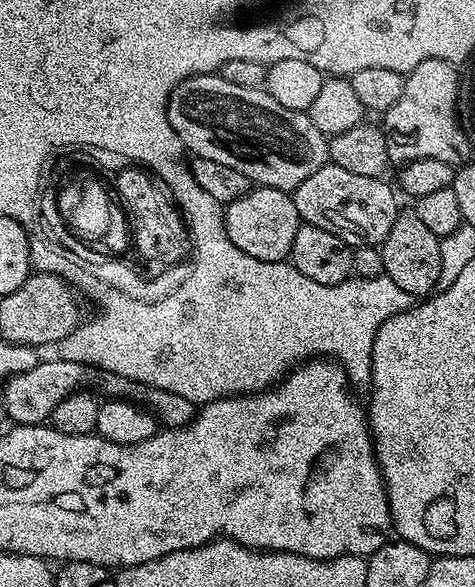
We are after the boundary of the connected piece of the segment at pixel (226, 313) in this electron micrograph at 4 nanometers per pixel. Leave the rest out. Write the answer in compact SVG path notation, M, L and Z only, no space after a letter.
M247 256L245 260L218 260L218 264L228 292L222 300L218 298L222 292L216 292L216 304L204 304L204 310L210 310L212 314L206 314L202 324L186 320L190 316L178 316L176 304L170 304L170 296L164 304L138 305L132 304L132 300L124 300L124 296L116 296L114 292L103 292L100 316L93 320L85 319L65 340L60 341L59 359L106 368L131 380L137 379L136 368L144 366L142 379L145 384L182 394L182 398L197 406L221 400L223 396L271 389L301 362L313 358L335 358L348 375L353 389L367 389L372 383L374 338L382 322L386 322L386 318L394 318L394 314L402 314L414 303L413 296L406 294L402 286L394 286L392 279L385 275L374 278L356 276L343 280L341 284L326 286L322 282L314 282L314 278L306 278L306 274L298 271L293 264L282 260L262 262Z

